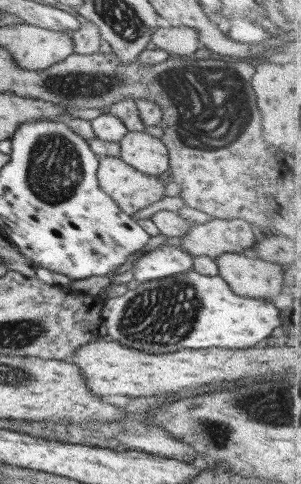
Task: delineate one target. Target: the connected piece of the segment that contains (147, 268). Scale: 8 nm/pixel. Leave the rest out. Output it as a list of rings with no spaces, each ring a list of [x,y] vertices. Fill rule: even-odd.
[[[163,240],[161,243],[155,243],[154,245],[155,248],[149,250],[148,253],[142,255],[134,263],[133,272],[135,280],[140,280],[144,283],[150,280],[181,274],[193,267],[194,258],[183,247],[165,243]]]

